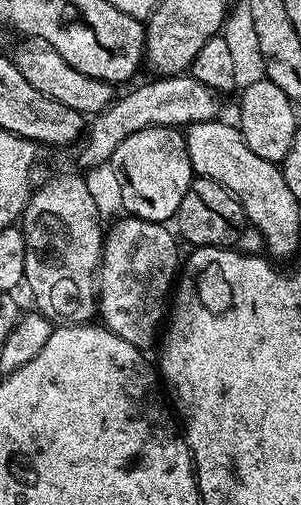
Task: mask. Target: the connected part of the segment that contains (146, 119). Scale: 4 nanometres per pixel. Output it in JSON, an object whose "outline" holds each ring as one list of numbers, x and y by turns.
{"outline":[[192,73,153,77,150,83,127,92,123,97,121,95,115,98,105,111,92,116,87,134,80,144,81,163,85,167,97,167,100,163,108,164,121,142,131,137,131,133,139,133,143,129,152,127,184,129,190,127,192,123,217,119,221,111,221,103,217,99,220,99,218,92,203,85,203,81,196,79]]}

